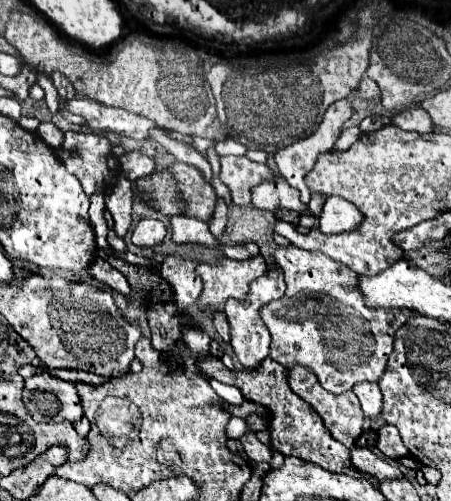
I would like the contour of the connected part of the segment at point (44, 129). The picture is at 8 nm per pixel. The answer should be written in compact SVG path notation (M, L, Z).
M41 123L37 129L37 135L49 145L49 147L59 147L63 139L63 131L57 129L53 123Z

